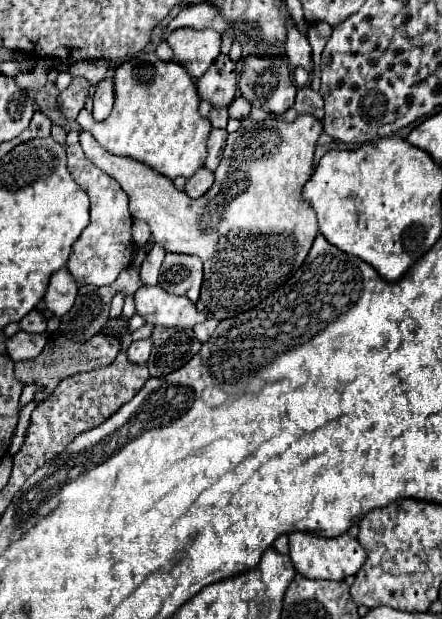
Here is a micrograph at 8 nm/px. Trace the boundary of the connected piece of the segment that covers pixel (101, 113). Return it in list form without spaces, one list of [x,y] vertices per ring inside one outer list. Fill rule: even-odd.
[[[107,77],[103,79],[93,95],[95,107],[93,107],[93,119],[95,121],[103,121],[105,117],[109,117],[111,109],[113,109],[113,101],[115,101],[115,91],[113,91],[113,79]]]

